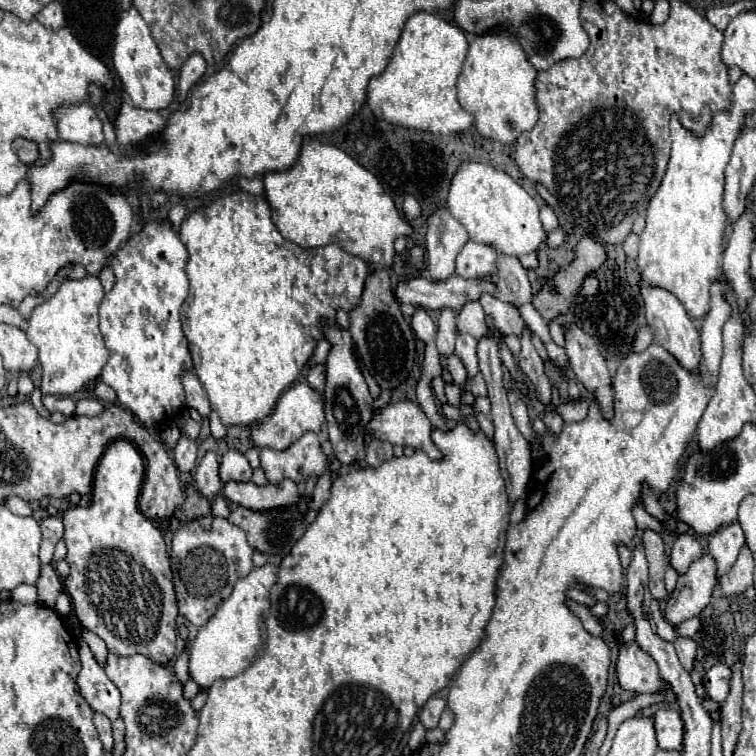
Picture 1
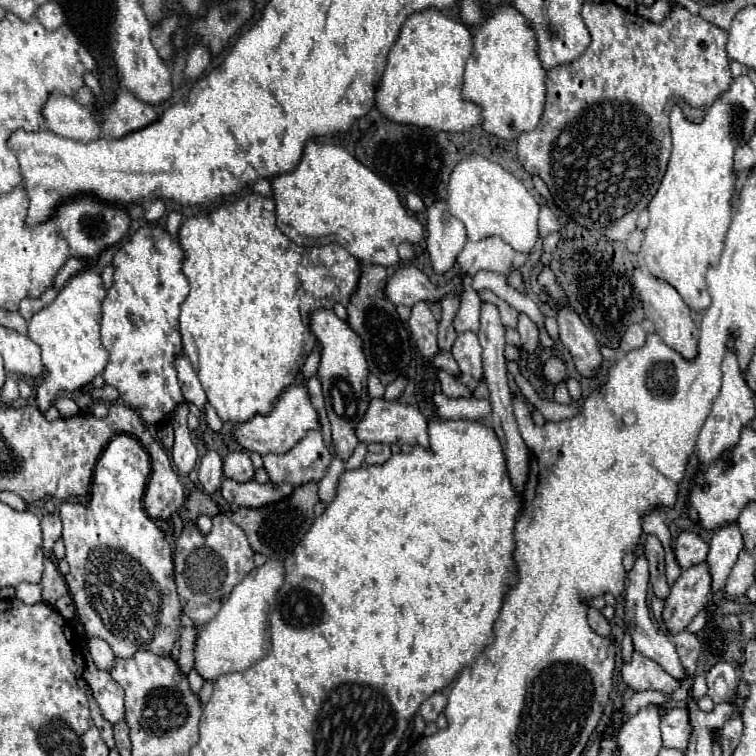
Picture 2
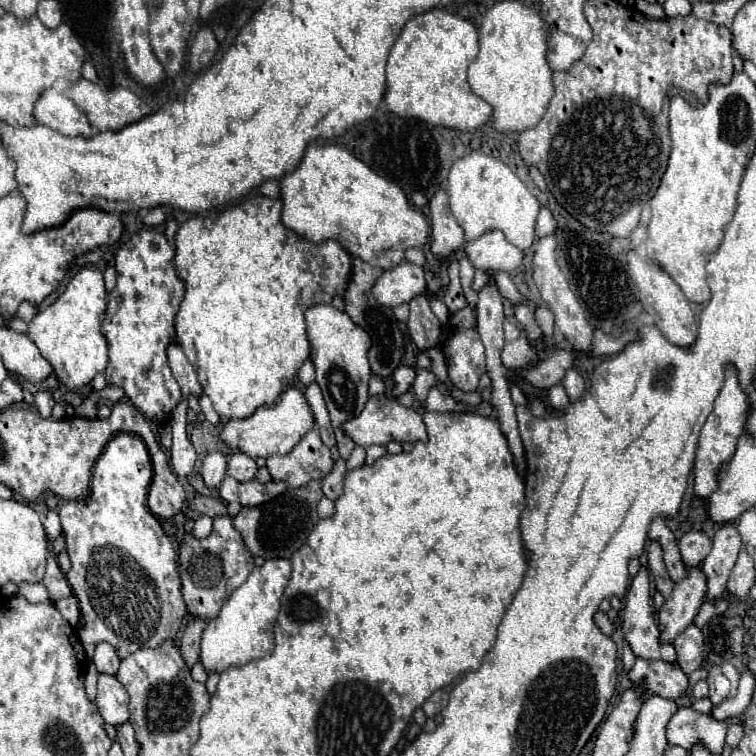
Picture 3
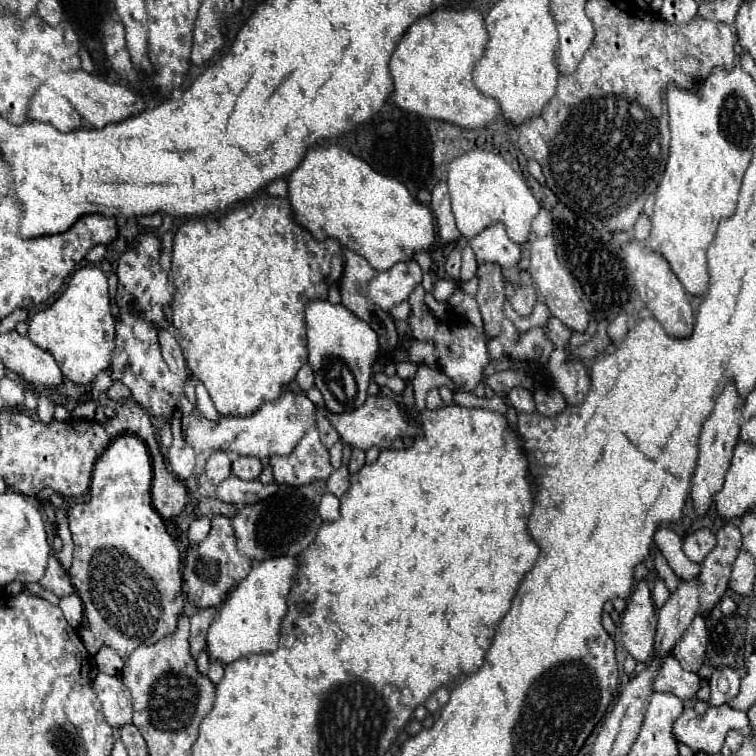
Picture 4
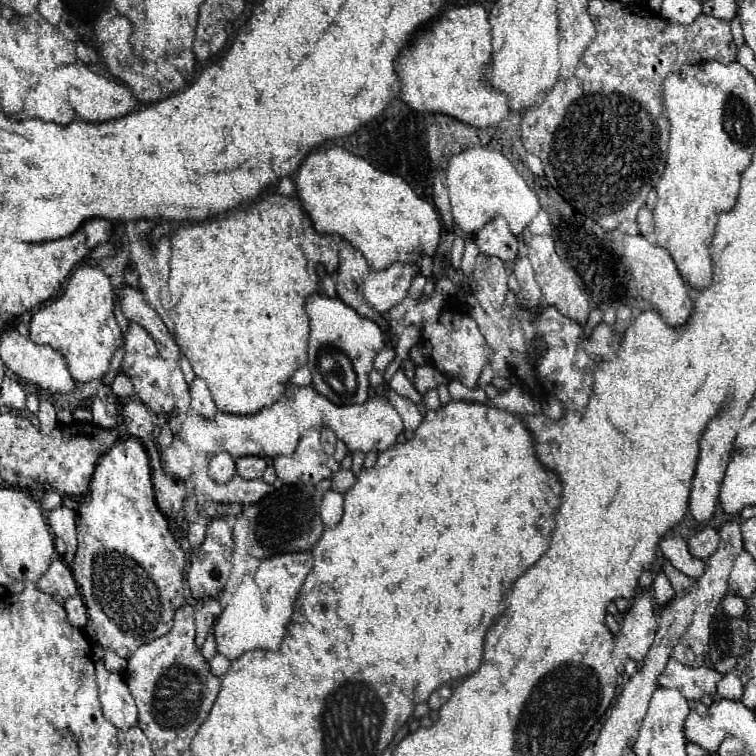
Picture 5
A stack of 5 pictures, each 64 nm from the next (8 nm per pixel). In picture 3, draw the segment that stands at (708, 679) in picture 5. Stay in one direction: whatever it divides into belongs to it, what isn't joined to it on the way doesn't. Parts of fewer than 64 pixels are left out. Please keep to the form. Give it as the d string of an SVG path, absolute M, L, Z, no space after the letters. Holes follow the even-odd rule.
M636 658L632 670L628 672L628 678L634 686L644 684L644 690L672 700L682 698L688 686L688 678L678 666L674 668L668 662L644 658Z

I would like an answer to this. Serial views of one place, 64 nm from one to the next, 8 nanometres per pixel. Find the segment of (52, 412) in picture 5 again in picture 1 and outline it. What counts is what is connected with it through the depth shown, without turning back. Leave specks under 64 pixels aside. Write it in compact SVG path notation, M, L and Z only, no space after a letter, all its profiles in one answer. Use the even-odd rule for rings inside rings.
M86 276L84 280L64 280L50 300L34 308L26 334L38 348L42 394L72 396L90 380L100 376L102 366L108 360L108 348L104 346L98 328L98 306L102 296L104 292L98 276Z

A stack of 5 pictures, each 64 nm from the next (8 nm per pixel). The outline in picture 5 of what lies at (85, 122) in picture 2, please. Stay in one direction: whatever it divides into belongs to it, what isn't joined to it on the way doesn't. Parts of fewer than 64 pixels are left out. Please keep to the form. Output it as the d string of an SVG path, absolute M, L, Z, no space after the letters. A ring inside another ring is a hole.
M46 86L32 88L24 98L24 112L30 118L40 118L56 124L72 124L76 122L78 114L68 106L68 102L60 100L56 94L52 94Z

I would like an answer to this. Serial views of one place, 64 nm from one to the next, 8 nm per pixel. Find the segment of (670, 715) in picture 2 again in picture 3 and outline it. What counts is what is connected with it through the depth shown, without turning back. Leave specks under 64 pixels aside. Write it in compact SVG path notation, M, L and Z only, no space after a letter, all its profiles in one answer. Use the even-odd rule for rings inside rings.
M678 708L676 714L668 720L666 740L670 746L682 746L686 750L702 740L712 754L720 754L726 738L726 728L732 722L740 722L740 718L716 722L710 714L704 716L692 708Z

